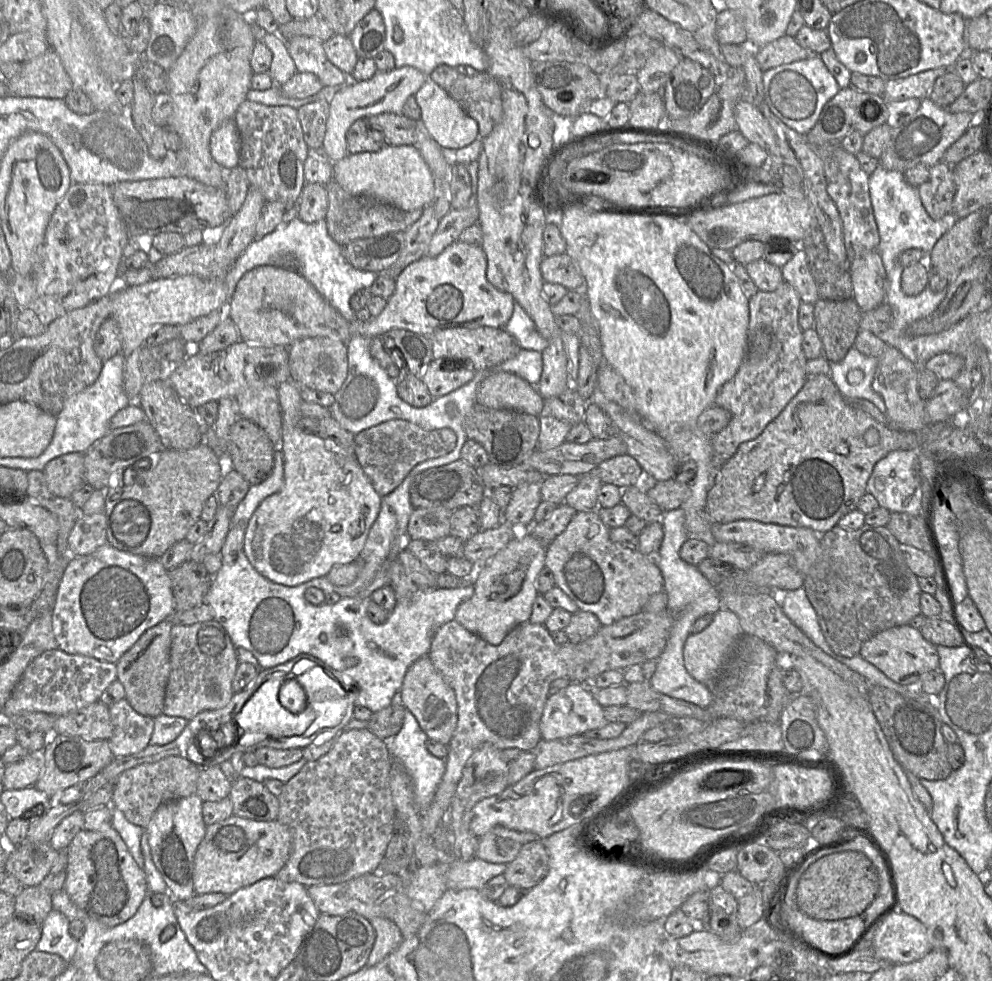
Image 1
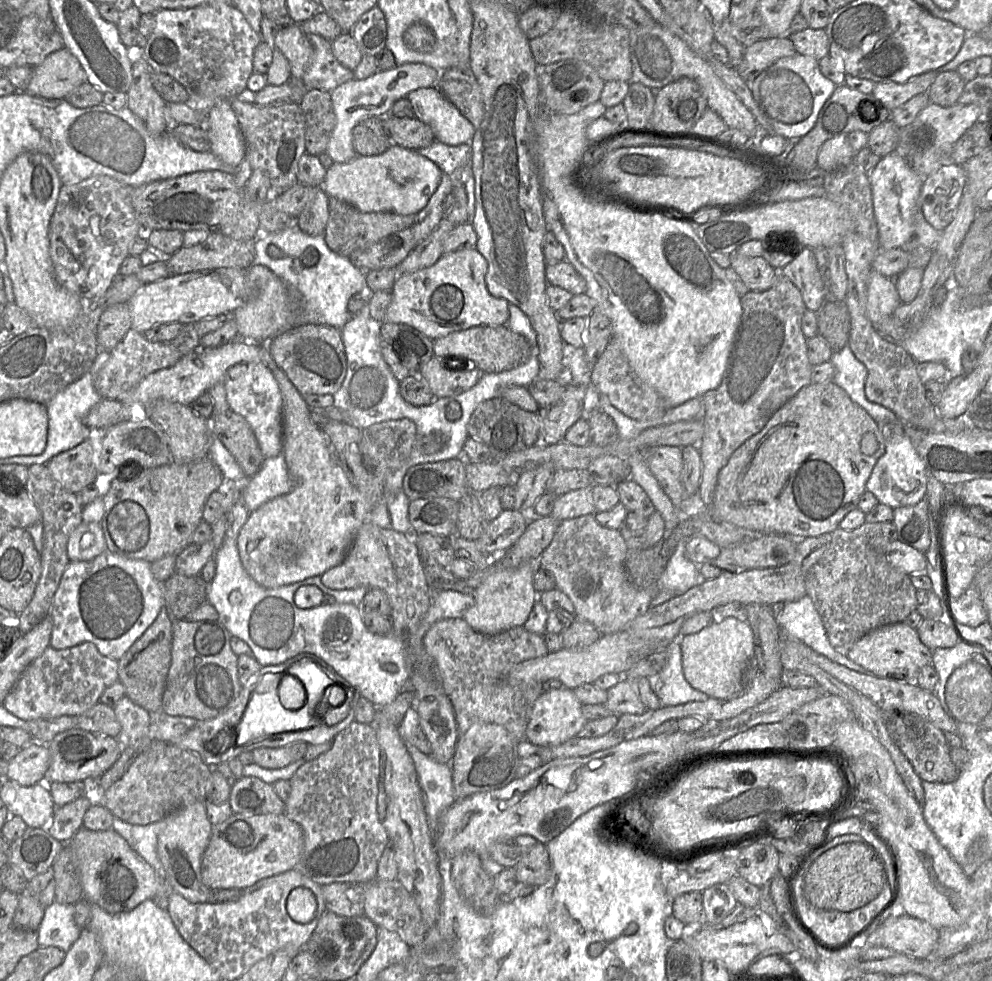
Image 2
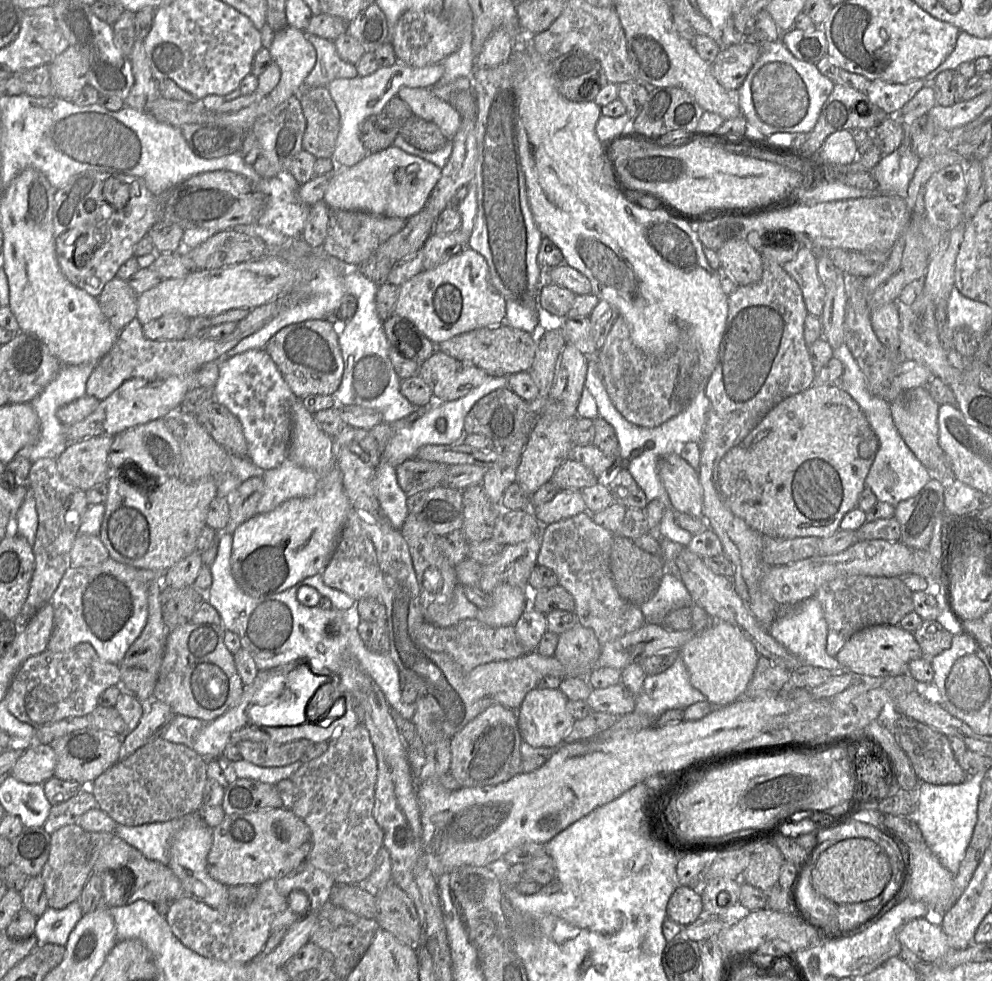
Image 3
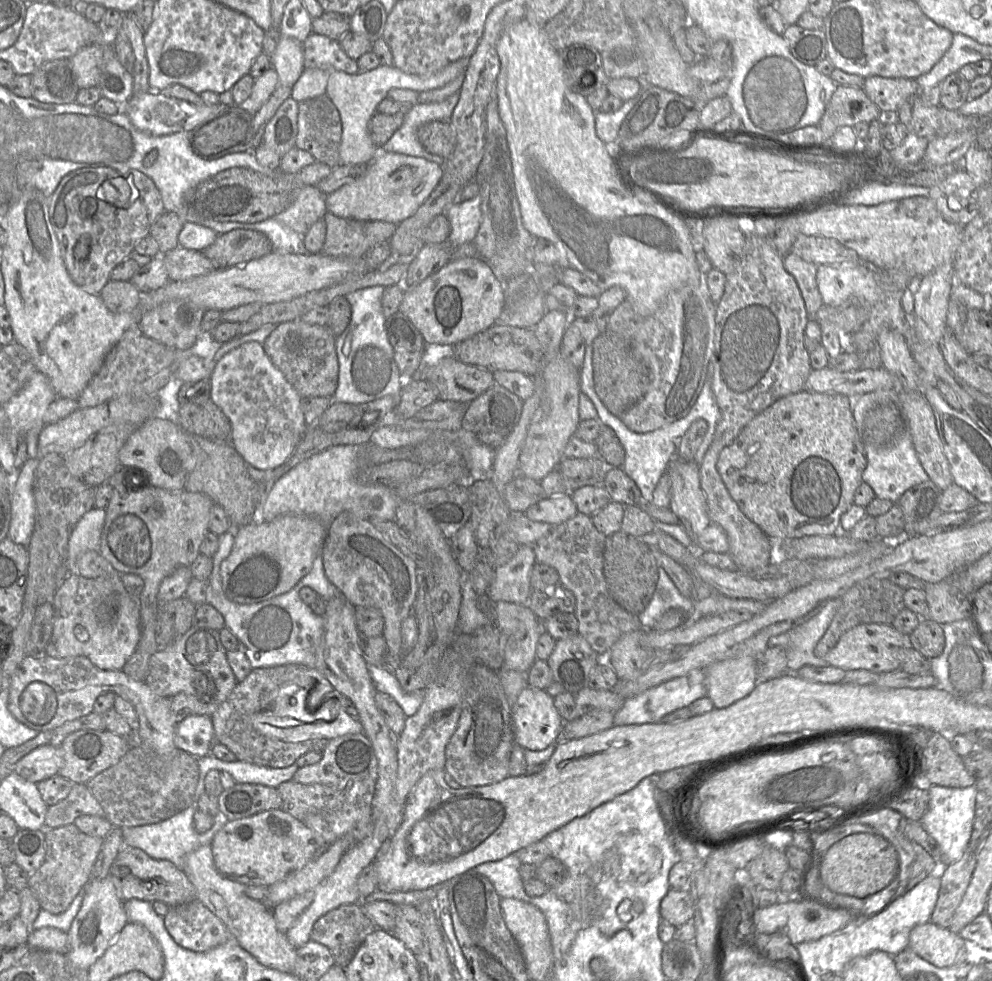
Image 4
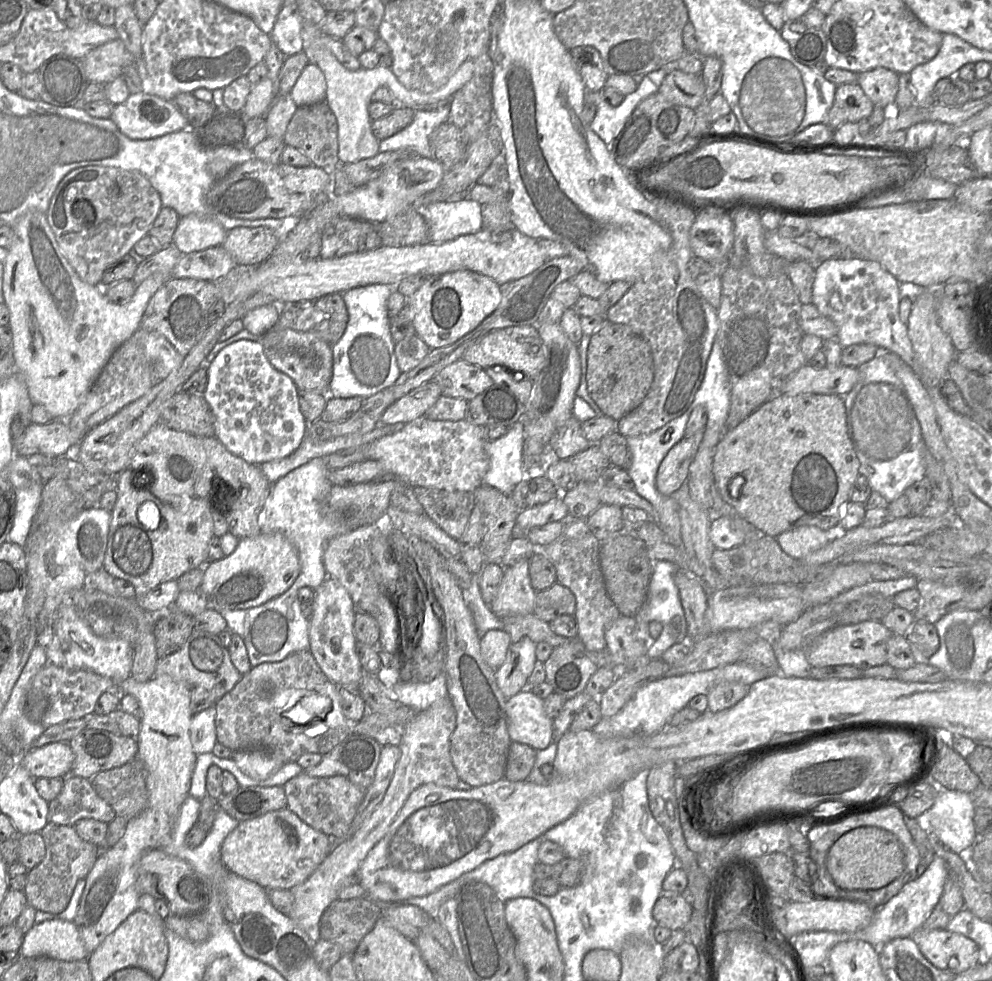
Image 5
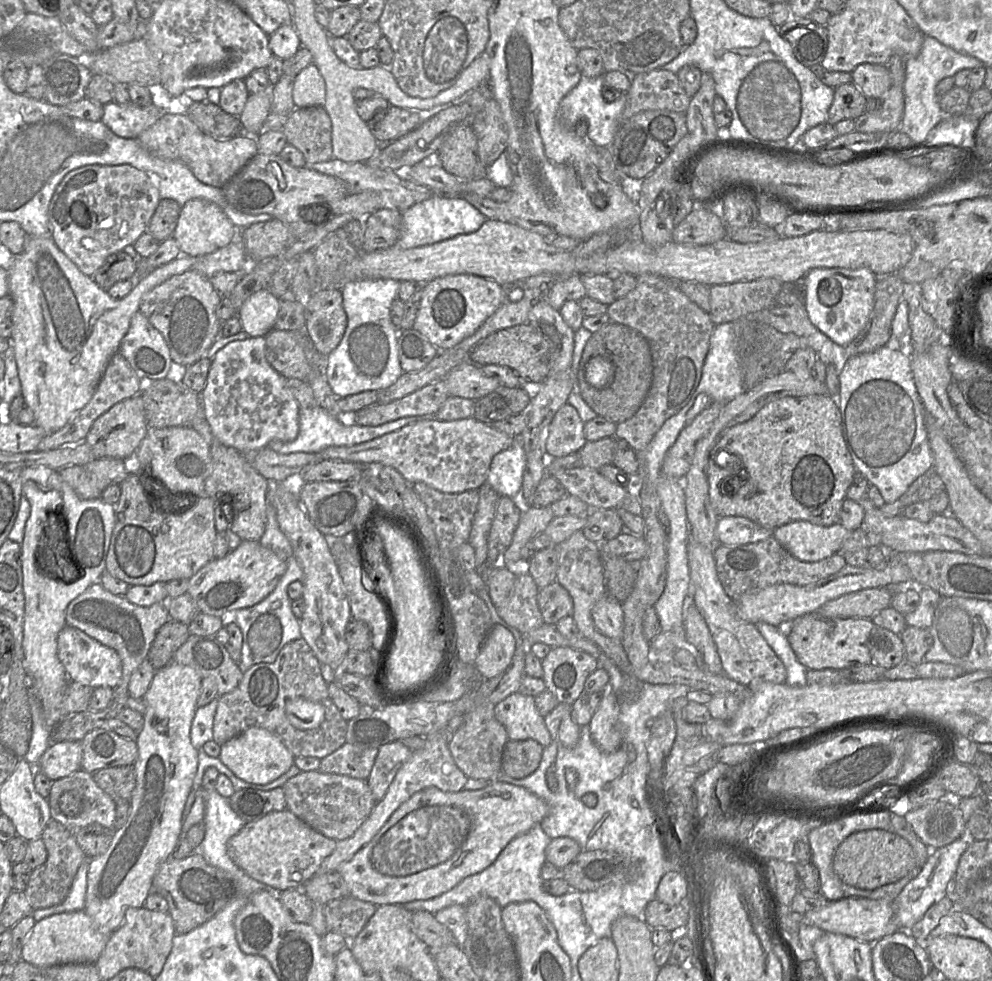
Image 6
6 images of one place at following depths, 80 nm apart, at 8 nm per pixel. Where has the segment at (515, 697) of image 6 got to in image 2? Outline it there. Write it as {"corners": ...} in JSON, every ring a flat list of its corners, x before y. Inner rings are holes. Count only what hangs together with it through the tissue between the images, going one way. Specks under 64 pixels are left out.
{"corners":[[573,689,544,691,536,699,530,711,525,739,541,747,559,745,575,737,588,721,582,713,582,705]]}

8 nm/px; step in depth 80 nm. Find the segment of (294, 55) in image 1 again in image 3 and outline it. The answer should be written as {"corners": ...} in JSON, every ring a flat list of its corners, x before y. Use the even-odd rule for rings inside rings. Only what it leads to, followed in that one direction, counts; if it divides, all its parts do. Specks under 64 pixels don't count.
{"corners":[[307,35,307,38,315,48,316,63,304,80,306,88,327,87,335,79,358,76,356,65,340,58,333,41,316,35]]}

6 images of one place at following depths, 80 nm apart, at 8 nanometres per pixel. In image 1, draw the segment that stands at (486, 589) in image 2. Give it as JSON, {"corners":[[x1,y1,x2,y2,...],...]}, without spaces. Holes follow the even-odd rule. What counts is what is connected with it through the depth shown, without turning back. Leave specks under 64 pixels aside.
{"corners":[[518,529,517,535,489,562,477,566,478,569,474,574,474,594,458,606,455,620,489,644,499,645,511,630,530,619,533,602,539,594,536,579,545,567,547,547,546,543,533,537,528,529]]}

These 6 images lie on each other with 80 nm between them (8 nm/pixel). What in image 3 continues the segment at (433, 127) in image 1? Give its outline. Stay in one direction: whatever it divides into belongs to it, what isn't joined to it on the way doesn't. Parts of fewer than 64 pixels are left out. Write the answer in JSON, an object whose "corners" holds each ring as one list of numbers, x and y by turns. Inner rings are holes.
{"corners":[[401,88,397,97,406,102,414,117,434,122,451,141,457,133,462,117,447,101,434,95,430,88]]}

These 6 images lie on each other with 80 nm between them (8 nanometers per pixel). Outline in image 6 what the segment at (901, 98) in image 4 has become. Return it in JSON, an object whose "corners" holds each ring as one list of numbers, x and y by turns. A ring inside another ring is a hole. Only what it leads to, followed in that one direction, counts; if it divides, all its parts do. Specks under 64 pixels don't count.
{"corners":[[860,64,851,75,852,82,867,98,880,99,893,83,889,70,882,64]]}

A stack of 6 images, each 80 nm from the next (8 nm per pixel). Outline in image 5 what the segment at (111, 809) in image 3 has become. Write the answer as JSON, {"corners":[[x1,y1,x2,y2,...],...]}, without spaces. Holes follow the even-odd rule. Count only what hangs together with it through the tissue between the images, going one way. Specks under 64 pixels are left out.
{"corners":[[138,757,118,768,99,772,91,778,91,784,117,816,130,820,147,807,146,769]]}

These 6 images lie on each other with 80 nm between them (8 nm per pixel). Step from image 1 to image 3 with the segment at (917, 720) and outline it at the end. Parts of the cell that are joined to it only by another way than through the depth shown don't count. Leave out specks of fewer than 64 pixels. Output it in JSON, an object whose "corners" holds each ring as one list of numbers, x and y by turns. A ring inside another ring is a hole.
{"corners":[[894,715,886,718,887,727,908,756,919,780,935,785,945,785,960,784,971,777,958,764,946,735,905,715]]}

